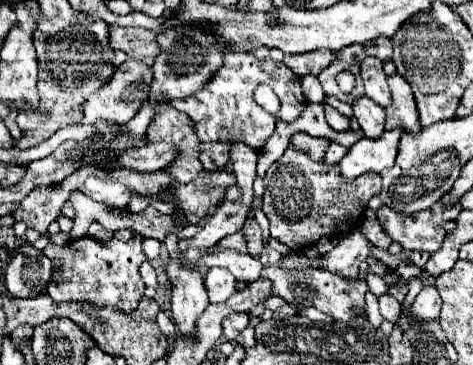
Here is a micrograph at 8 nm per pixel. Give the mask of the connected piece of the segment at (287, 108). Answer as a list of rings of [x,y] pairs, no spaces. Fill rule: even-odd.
[[[226,53],[222,67],[214,73],[214,79],[210,79],[204,91],[196,91],[186,99],[170,99],[170,103],[188,115],[200,141],[244,141],[254,149],[262,149],[266,145],[278,119],[294,121],[306,107],[300,77],[294,75],[284,63],[276,63],[272,59],[258,61],[254,53]],[[260,83],[270,85],[278,95],[280,111],[276,115],[266,113],[254,101],[254,89]]]

